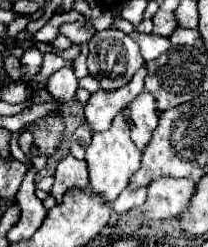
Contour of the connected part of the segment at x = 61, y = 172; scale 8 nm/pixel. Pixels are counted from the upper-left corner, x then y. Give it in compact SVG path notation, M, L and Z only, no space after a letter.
M65 155L55 169L55 185L51 189L51 195L57 201L61 201L63 193L69 187L85 189L87 185L89 185L89 173L85 161L77 161L73 155Z

